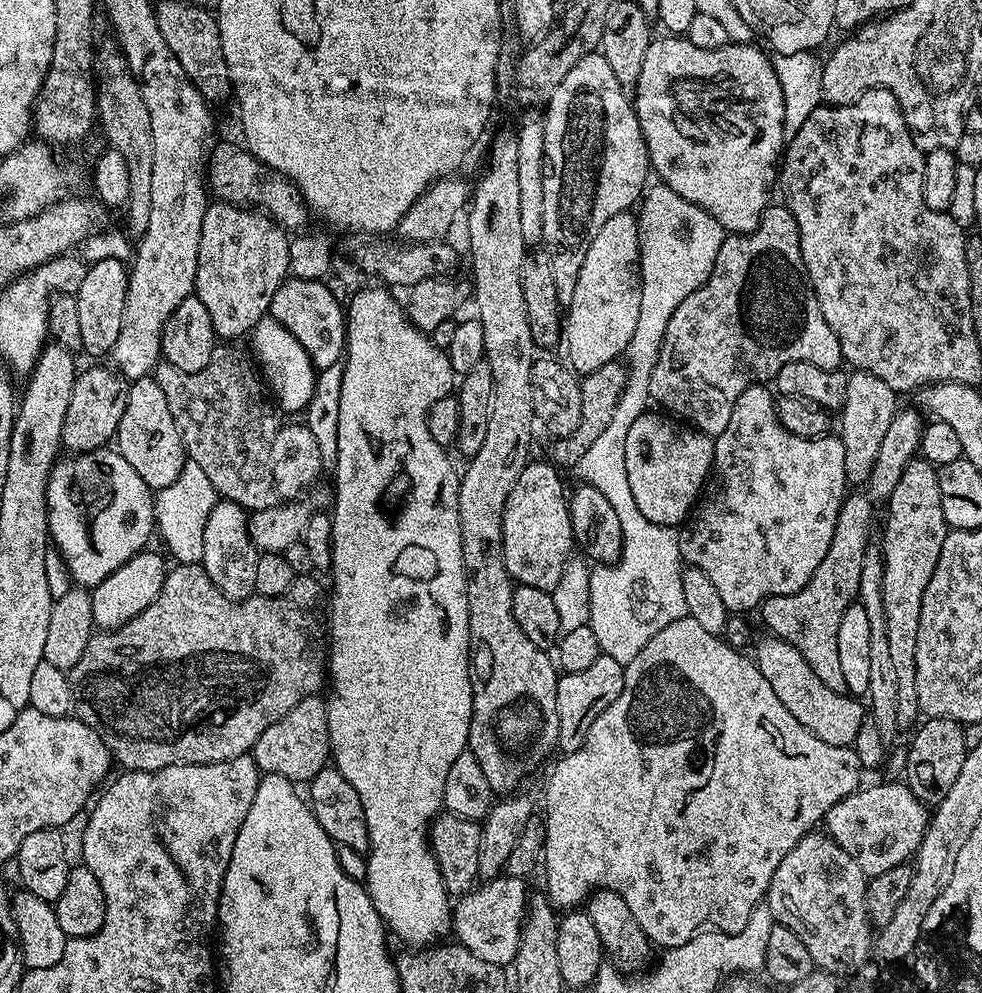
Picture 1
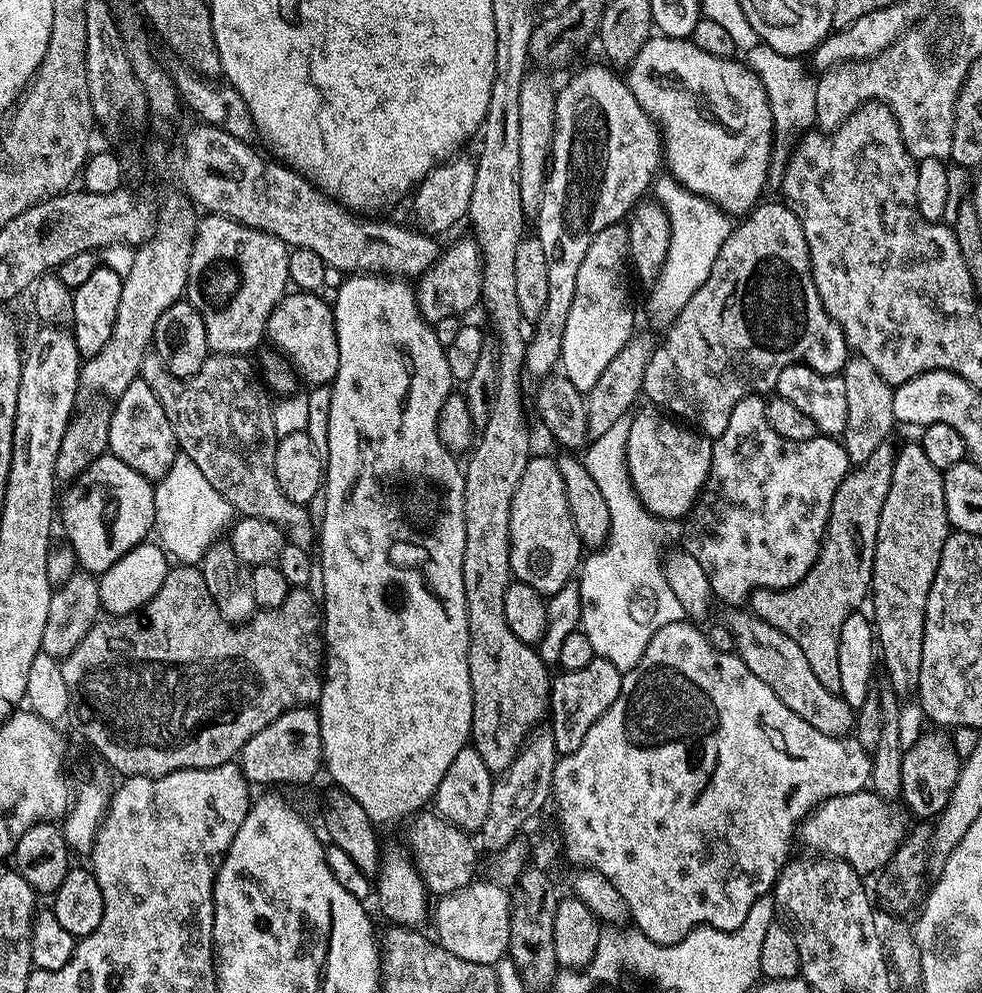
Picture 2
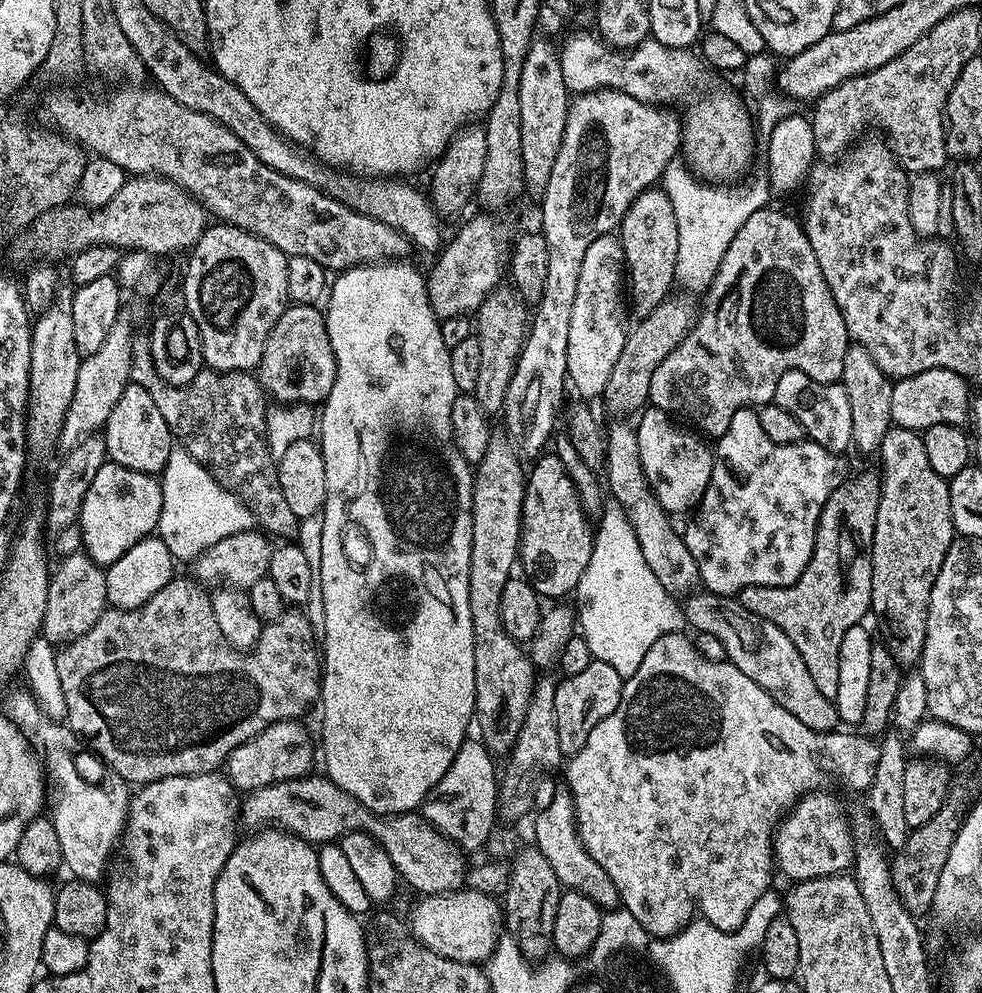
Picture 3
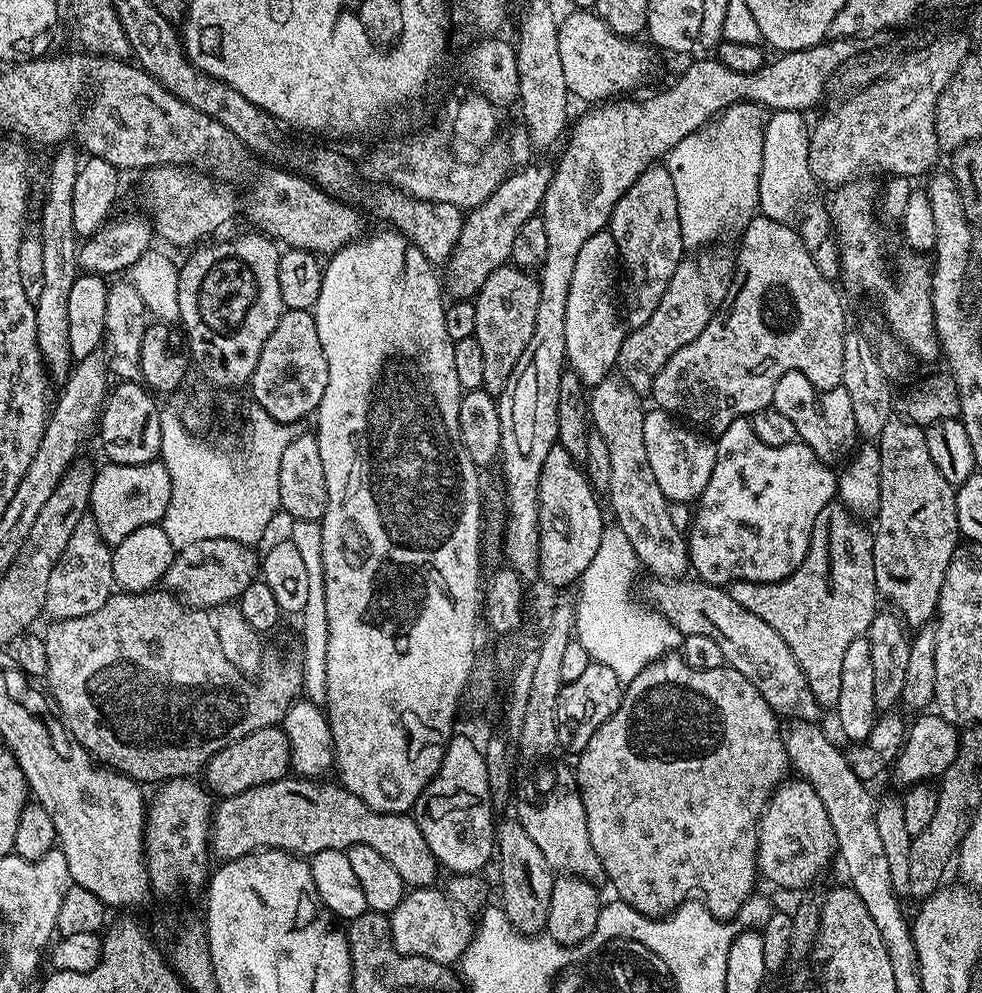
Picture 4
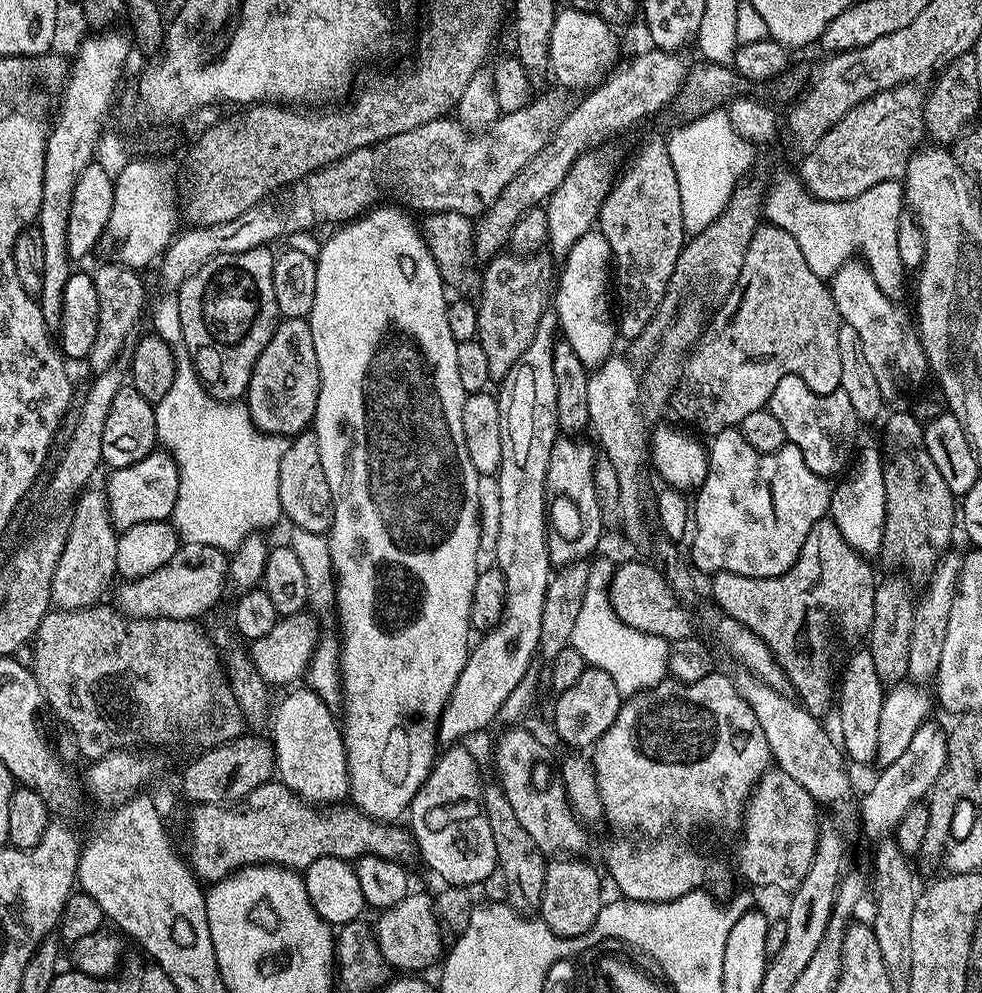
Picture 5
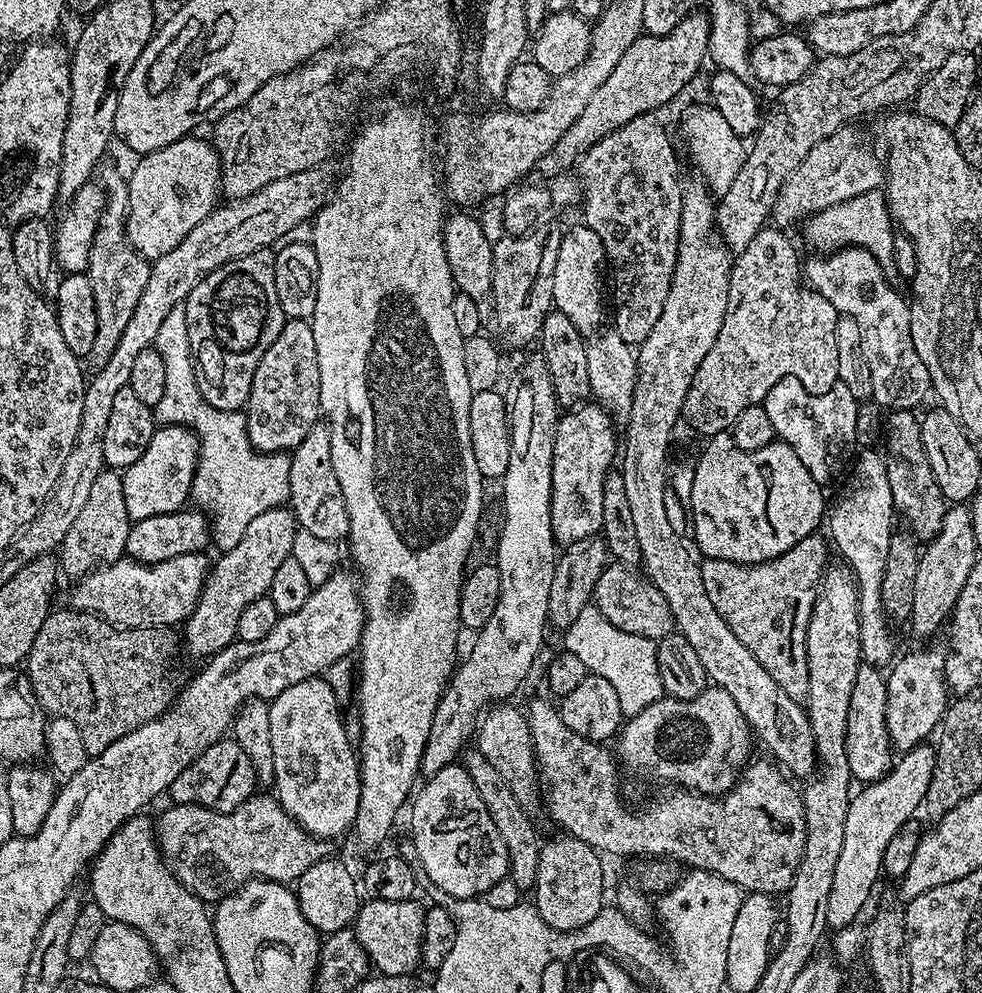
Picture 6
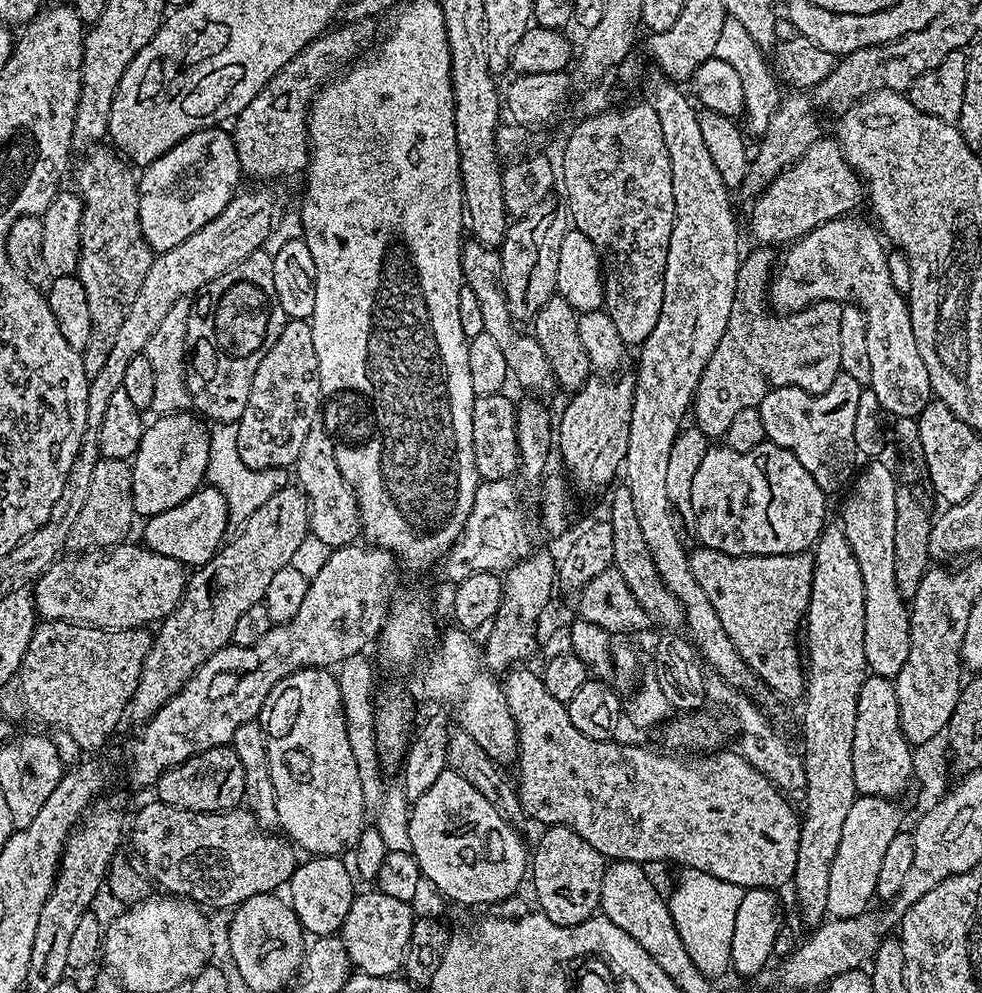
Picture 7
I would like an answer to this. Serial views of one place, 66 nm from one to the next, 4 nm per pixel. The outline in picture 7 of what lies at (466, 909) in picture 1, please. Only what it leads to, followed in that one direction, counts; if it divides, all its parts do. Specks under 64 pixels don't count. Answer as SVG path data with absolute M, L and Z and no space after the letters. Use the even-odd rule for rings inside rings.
M361 891L354 896L338 935L344 940L353 969L371 976L396 976L403 969L404 955L410 942L414 923L413 905L407 900L390 898L390 894L371 891Z

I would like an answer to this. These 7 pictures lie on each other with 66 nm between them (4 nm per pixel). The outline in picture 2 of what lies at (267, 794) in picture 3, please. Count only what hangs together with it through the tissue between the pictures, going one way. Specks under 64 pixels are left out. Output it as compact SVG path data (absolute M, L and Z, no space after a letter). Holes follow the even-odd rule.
M424 810L411 817L408 826L407 851L433 897L449 896L477 879L476 844L464 829L454 826L445 816L432 810Z

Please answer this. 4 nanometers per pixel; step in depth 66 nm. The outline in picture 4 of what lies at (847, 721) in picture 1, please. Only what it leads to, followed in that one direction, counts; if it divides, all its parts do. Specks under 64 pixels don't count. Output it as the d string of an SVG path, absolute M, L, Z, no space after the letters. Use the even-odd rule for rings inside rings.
M652 578L649 581L644 592L652 599L651 607L666 617L681 637L705 635L713 639L722 650L725 665L738 670L742 678L752 683L779 717L792 716L788 718L796 722L819 721L821 706L810 691L810 684L802 674L802 666L798 666L794 654L790 654L790 648L782 642L782 636L772 626L766 626L762 618L738 606L727 587L708 584L699 578Z

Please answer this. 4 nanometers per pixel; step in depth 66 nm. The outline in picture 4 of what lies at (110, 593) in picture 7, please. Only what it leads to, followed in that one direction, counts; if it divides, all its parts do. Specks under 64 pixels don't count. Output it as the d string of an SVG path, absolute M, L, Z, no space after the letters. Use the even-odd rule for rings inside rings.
M230 538L195 542L175 553L173 564L165 572L163 587L179 596L189 608L211 610L220 604L239 601L242 590L258 576L261 557L255 551L255 547Z

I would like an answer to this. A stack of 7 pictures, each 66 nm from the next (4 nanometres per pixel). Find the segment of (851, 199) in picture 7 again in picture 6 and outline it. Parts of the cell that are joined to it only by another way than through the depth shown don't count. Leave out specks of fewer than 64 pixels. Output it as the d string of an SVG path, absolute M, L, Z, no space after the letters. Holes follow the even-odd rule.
M845 126L830 134L830 138L822 138L822 142L802 158L798 170L786 178L770 215L777 225L799 225L827 207L838 206L855 195L879 189L885 183L886 168L881 157L879 160L876 156L868 156L867 150L860 145L859 134L852 128L855 127Z

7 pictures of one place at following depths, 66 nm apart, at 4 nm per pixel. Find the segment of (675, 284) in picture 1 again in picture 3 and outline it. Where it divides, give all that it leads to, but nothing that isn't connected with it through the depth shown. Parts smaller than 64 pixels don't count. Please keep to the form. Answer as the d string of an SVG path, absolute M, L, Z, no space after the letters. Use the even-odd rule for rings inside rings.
M677 158L666 166L658 181L659 187L670 198L670 206L674 206L674 218L678 222L678 258L676 259L675 283L680 284L685 293L707 293L716 277L718 266L726 254L729 240L734 238L738 230L742 230L742 222L750 218L760 208L769 203L770 189L767 183L732 184L727 188L724 182L705 182L698 178L696 172L683 159ZM616 502L605 507L595 525L590 562L586 562L586 570L578 582L574 599L578 609L578 628L590 646L593 657L602 662L610 662L610 666L614 666L614 670L618 670L618 674L625 678L632 676L634 670L642 666L646 650L650 650L650 646L654 646L658 638L679 632L686 624L683 607L678 603L677 597L668 592L662 582L658 582L654 570L650 570L650 566L646 564L642 546L638 546L638 534L634 534L634 526L630 526L624 509Z

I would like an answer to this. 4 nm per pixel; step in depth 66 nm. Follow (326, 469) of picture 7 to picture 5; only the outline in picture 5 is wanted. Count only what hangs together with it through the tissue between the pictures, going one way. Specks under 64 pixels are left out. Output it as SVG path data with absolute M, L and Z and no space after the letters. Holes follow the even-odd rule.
M305 430L293 437L282 454L282 466L278 468L278 498L283 519L291 527L327 533L332 527L332 495L330 482L322 470L322 457L318 454L318 438L315 431Z

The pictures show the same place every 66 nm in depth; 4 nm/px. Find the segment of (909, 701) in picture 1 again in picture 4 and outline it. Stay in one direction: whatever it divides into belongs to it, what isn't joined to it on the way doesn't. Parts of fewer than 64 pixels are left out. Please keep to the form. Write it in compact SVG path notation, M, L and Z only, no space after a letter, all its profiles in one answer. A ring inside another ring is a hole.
M893 416L887 420L876 442L880 454L880 494L874 513L876 528L874 527L872 532L874 582L877 593L893 604L889 605L899 613L905 625L909 629L919 630L936 615L950 558L962 540L956 513L956 491L955 487L942 477L930 458L923 427L902 416Z

